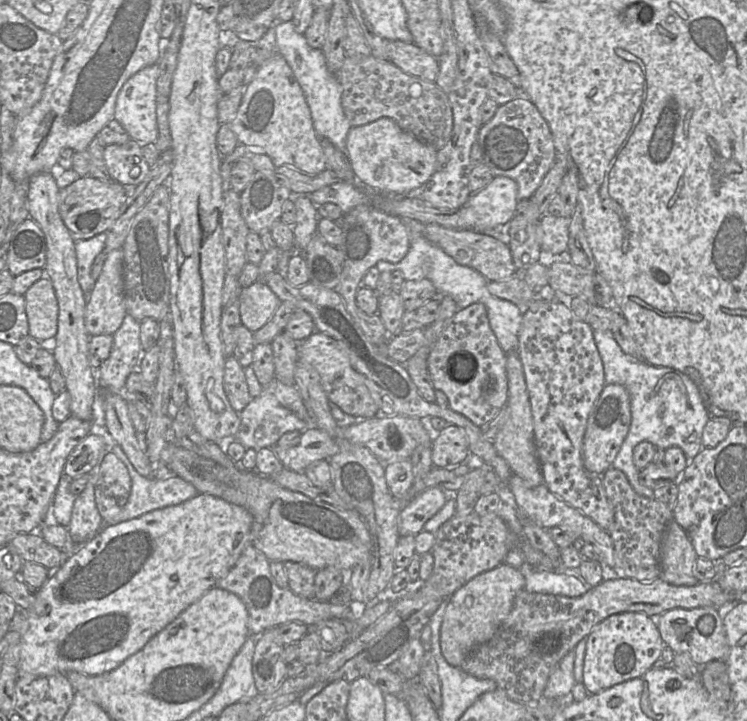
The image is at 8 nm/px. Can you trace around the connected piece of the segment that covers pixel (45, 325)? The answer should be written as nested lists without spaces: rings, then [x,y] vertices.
[[[48,277],[36,281],[24,294],[29,336],[43,344],[53,341],[58,329],[58,302]]]

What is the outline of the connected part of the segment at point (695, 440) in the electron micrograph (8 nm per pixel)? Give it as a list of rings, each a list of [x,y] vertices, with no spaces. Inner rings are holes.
[[[593,330],[593,338],[603,364],[605,384],[620,384],[624,386],[630,397],[631,423],[629,431],[612,463],[612,467],[625,474],[631,487],[637,494],[644,497],[652,495],[653,490],[642,485],[639,481],[640,471],[633,462],[635,446],[642,441],[648,441],[656,448],[667,449],[672,446],[680,447],[686,456],[688,465],[703,447],[702,432],[704,426],[710,419],[710,415],[706,409],[698,386],[687,375],[673,368],[650,365],[644,360],[638,360],[624,353],[614,339],[611,331]]]

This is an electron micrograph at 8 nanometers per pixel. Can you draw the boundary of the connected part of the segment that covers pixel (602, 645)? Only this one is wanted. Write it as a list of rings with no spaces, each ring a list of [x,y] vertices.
[[[636,612],[611,615],[595,625],[586,637],[582,683],[593,695],[638,678],[652,668],[665,646],[655,618]]]

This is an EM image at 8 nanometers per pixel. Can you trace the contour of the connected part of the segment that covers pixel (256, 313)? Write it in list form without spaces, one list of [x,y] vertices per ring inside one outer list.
[[[258,280],[238,294],[242,324],[252,332],[263,327],[282,301],[263,281]]]

